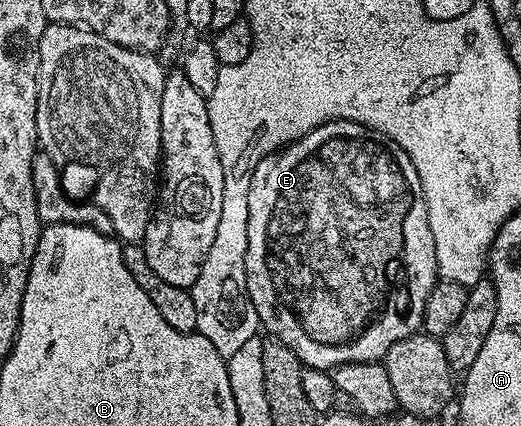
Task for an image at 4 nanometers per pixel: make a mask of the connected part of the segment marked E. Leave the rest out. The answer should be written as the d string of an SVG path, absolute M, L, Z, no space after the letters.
M325 122L321 126L316 126L311 133L297 139L296 142L291 142L288 146L282 146L274 154L268 154L263 160L259 160L259 164L251 176L251 192L247 192L247 260L245 261L245 271L247 272L247 292L255 304L258 323L264 329L266 326L272 337L277 338L283 344L287 344L287 348L291 348L291 352L295 352L295 356L299 356L302 367L310 370L332 371L335 366L351 364L352 362L381 362L386 352L391 348L391 344L399 344L399 340L410 338L411 335L422 329L421 321L425 315L427 296L431 296L433 287L439 281L437 261L435 260L435 240L431 236L431 224L427 220L427 204L423 196L423 188L419 184L419 172L415 172L415 164L411 164L407 152L403 152L403 148L399 148L399 144L395 144L387 136L383 136L374 130L368 130L366 126L361 126L358 122Z

